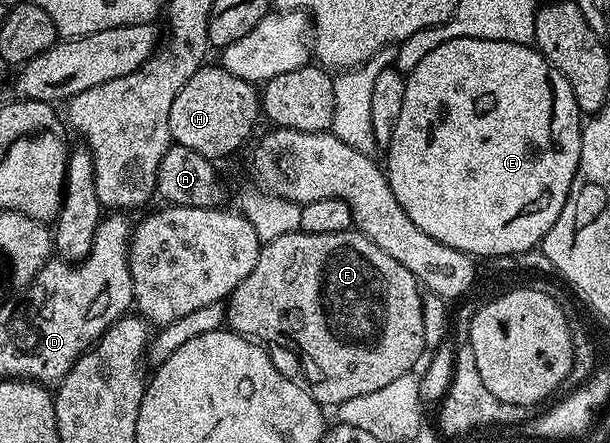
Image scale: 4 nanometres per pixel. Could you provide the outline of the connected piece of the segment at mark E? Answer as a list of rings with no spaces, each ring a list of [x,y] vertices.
[[[453,38],[449,42],[441,42],[441,46],[429,50],[429,54],[425,54],[425,58],[417,62],[412,72],[406,73],[406,78],[401,118],[397,118],[391,144],[385,149],[385,171],[389,186],[393,190],[393,198],[397,198],[401,210],[409,214],[413,226],[417,226],[417,230],[425,230],[429,238],[437,238],[437,242],[461,250],[472,258],[516,255],[542,245],[543,235],[553,226],[553,222],[557,222],[565,206],[565,198],[569,198],[583,145],[581,113],[567,79],[531,44],[481,38]]]

